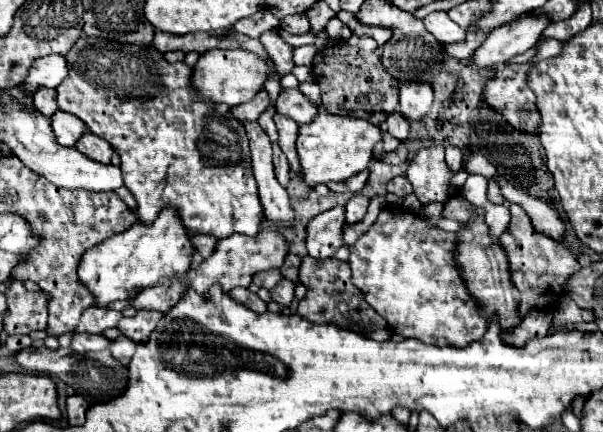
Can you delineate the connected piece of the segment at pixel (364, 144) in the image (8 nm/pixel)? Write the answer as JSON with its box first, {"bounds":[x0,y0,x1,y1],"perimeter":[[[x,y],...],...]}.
{"bounds":[296,112,382,188],"perimeter":[[[320,112],[314,122],[300,126],[296,150],[300,158],[300,172],[302,180],[314,188],[316,184],[328,182],[342,182],[360,170],[366,170],[368,162],[372,160],[374,144],[382,140],[380,128],[362,120],[362,118],[342,118],[328,112]]]}

